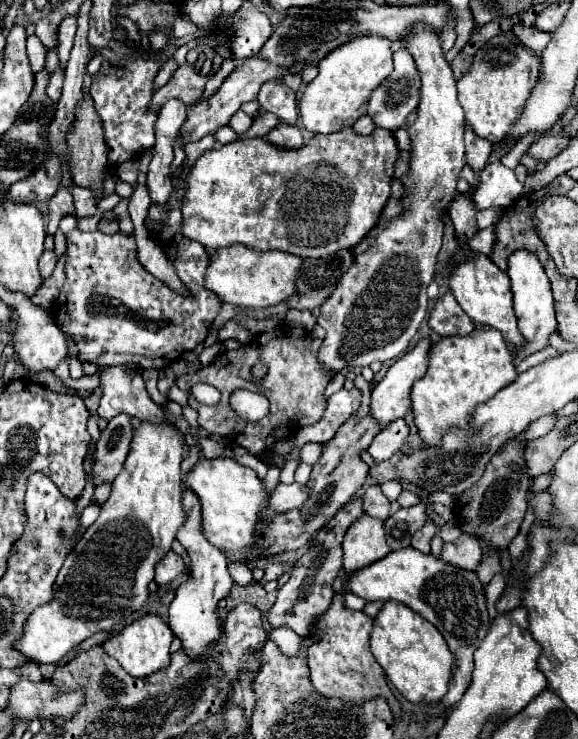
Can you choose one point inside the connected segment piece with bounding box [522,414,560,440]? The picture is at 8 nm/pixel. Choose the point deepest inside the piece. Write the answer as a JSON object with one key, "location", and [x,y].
{"location":[541,427]}

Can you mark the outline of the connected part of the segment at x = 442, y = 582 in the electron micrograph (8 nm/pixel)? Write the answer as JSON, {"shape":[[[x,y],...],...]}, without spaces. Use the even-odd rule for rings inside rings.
{"shape":[[[402,548],[358,570],[354,576],[350,576],[348,588],[350,592],[368,602],[374,600],[402,602],[410,606],[414,612],[418,612],[422,618],[430,620],[440,630],[448,648],[454,654],[454,666],[452,666],[454,672],[448,684],[448,692],[438,704],[456,706],[470,686],[474,670],[472,656],[490,626],[488,608],[486,608],[486,586],[478,580],[476,572],[454,568],[452,564],[444,564],[444,560],[436,556],[422,554],[414,548]]]}

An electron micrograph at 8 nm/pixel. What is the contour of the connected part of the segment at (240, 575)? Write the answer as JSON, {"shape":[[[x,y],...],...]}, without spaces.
{"shape":[[[230,562],[228,564],[228,572],[230,572],[232,580],[238,582],[238,584],[242,584],[242,586],[246,586],[246,584],[252,582],[252,572],[250,572],[250,568],[244,562]]]}

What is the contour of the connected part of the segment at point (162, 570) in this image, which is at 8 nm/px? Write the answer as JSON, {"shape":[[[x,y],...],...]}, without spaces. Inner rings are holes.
{"shape":[[[168,552],[164,556],[164,560],[160,560],[160,564],[156,566],[156,582],[160,586],[172,584],[176,580],[182,580],[184,576],[188,576],[188,566],[184,564],[182,556],[176,552]]]}

